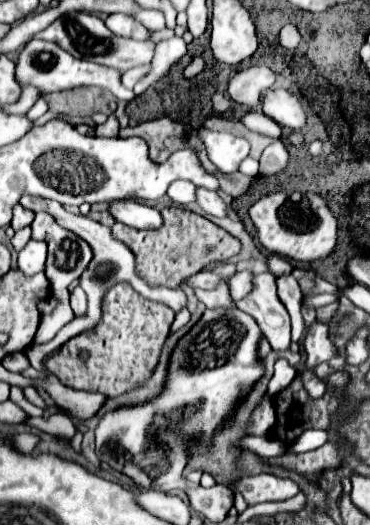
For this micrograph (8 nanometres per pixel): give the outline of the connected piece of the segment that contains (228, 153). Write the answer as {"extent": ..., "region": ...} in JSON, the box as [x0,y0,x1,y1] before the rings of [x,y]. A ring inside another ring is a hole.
{"extent":[198,128,250,174],"region":[[[198,128],[198,138],[206,144],[210,162],[224,174],[236,172],[250,153],[250,144],[228,132],[214,132],[208,128]]]}

